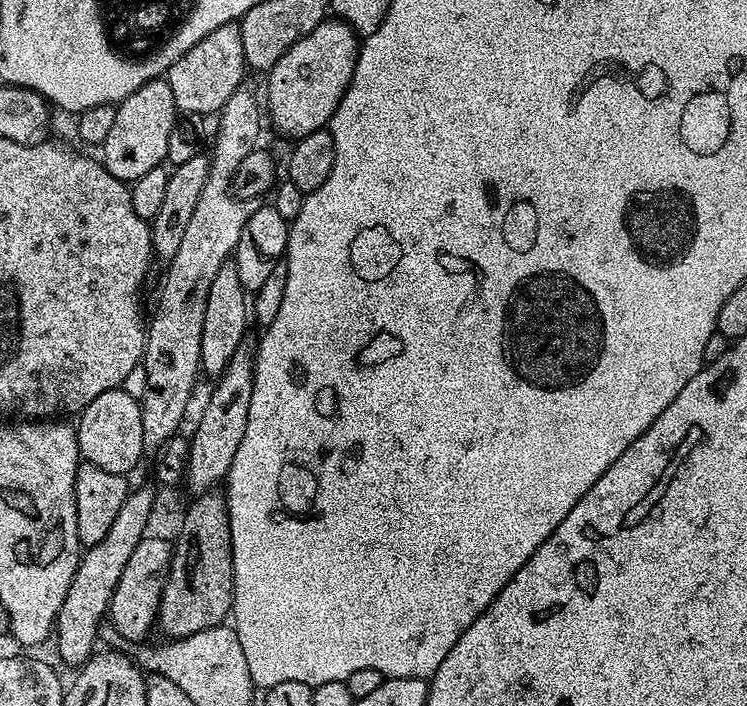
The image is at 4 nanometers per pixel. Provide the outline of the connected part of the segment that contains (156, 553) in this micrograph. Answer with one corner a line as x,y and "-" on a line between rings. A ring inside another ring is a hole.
145,535
143,540
134,546
134,554
130,554
130,562
126,562
126,570
122,570
122,578
118,578
118,586
108,604
107,619
112,619
116,632
124,640
143,641
148,631
153,631
160,610
160,592
164,588
164,578
168,575
168,566
172,563
173,545
168,544
160,536

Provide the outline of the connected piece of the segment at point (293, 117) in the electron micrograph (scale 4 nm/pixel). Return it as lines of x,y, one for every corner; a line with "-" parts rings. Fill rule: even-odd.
326,18
310,34
298,38
286,54
274,62
274,66
268,69
268,104
266,100
266,116
272,119
272,124
284,136
299,138
311,132
321,131
331,121
338,102
346,94
346,90
352,81
356,54
358,51
358,37
349,24
345,24
339,18

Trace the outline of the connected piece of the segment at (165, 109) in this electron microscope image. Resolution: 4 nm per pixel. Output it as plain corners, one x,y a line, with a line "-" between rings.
157,78
148,80
141,88
134,90
134,94
115,105
115,110
114,127
110,134
106,134
102,145
102,163
107,172
114,174
114,178
131,182
167,161
166,146
170,130
174,130
178,109
167,79

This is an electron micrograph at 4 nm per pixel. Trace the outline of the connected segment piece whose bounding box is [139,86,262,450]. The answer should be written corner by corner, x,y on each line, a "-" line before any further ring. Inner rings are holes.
248,86
234,90
234,94
226,98
226,106
222,106
218,113
208,156
206,186
202,186
202,194
198,194
198,206
194,206
194,215
186,225
186,234
182,234
182,243
167,261
168,273
160,288
160,301
156,304
156,313
153,316
151,313
146,324
142,361
146,370
146,390
144,396
139,397
145,449
160,449
181,431
180,423
184,420
196,375
201,375
203,312
210,284
219,268
229,260
230,254
235,253
242,238
242,226
246,226
246,218
254,214
254,200
236,199
231,187
238,162
242,162
242,158
246,158
257,143
260,116
262,120
261,101
260,104
256,101

